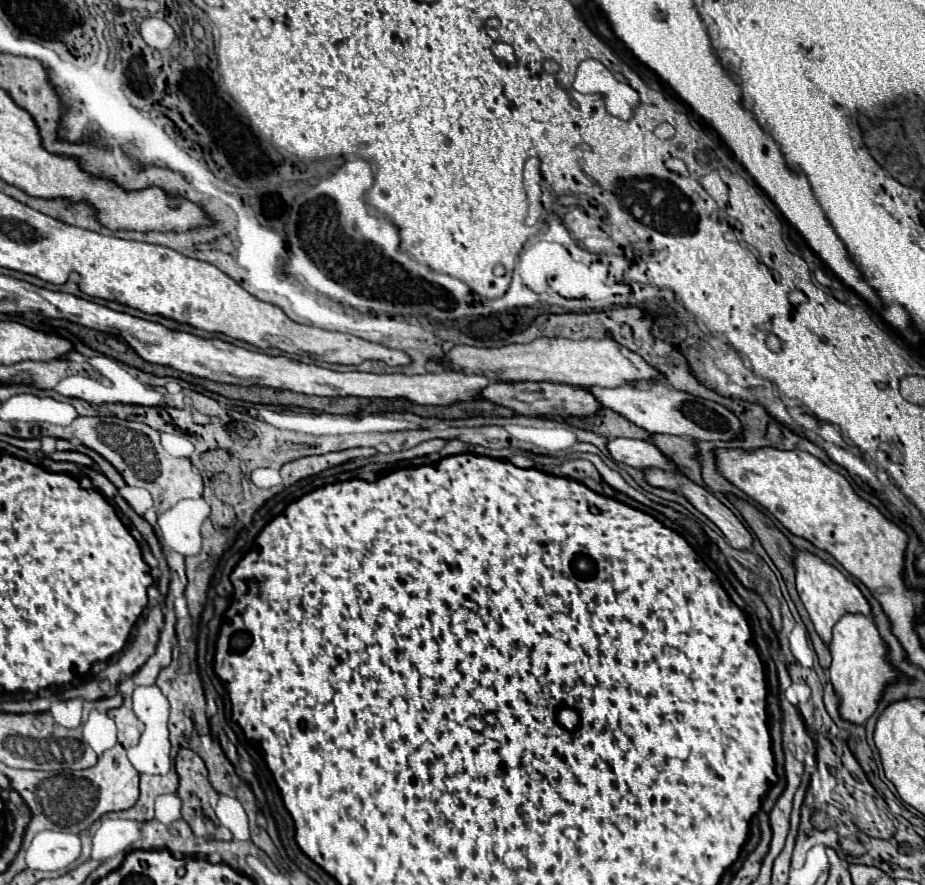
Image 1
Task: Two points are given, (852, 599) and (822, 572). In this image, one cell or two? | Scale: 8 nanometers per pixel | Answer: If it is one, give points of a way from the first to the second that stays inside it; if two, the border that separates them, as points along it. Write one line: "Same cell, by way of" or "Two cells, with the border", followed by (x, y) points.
Same cell, by way of (850, 599)

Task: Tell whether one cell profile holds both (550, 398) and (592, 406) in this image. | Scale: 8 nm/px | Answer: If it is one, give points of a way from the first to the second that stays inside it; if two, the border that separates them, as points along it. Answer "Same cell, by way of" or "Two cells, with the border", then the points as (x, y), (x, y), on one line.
Same cell, by way of (559, 394), (575, 406)

